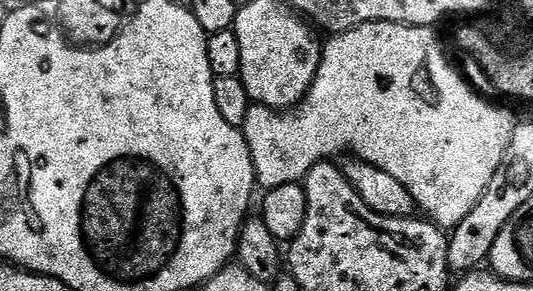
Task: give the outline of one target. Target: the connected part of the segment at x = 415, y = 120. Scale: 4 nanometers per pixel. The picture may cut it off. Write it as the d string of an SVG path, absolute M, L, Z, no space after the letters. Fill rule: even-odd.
M363 23L324 42L319 71L309 94L292 111L274 111L265 105L250 104L243 132L247 147L251 147L257 185L268 191L283 187L283 183L304 182L311 167L350 153L399 179L411 191L414 206L442 230L452 231L463 222L504 163L515 121L491 102L484 101L453 70L433 32L424 25Z

